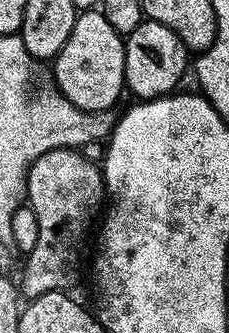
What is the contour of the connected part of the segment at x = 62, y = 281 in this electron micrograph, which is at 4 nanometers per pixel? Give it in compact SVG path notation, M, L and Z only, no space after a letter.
M52 149L33 160L29 167L29 176L25 179L28 208L35 211L35 219L39 219L39 239L35 239L35 247L24 258L25 270L19 277L19 289L26 298L32 299L44 293L59 293L72 290L77 276L81 273L81 248L85 245L85 236L89 228L98 220L97 208L107 197L105 178L102 170L93 161L85 158L84 152L75 149Z

